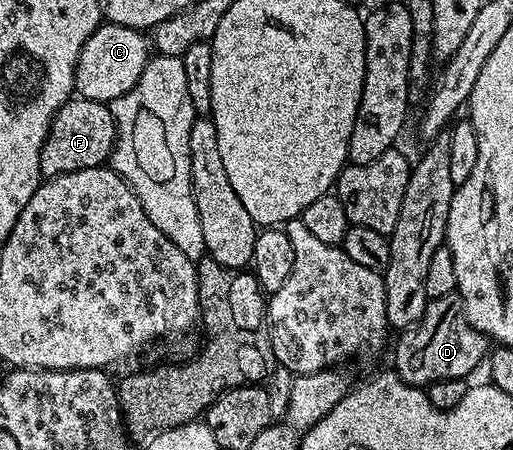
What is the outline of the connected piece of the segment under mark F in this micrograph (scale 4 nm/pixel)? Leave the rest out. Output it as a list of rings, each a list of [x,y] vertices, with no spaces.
[[[70,98],[53,116],[41,151],[41,175],[52,178],[84,168],[100,168],[112,157],[116,143],[117,127],[109,104]]]

